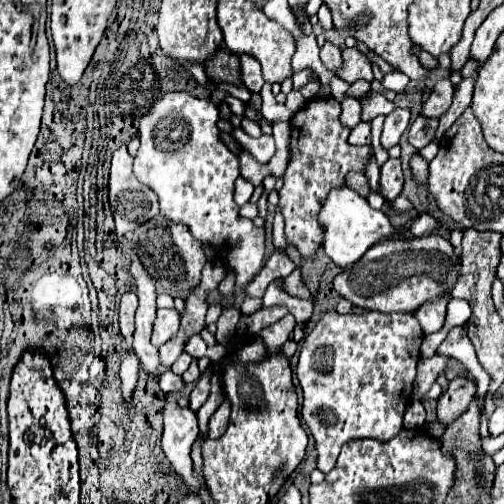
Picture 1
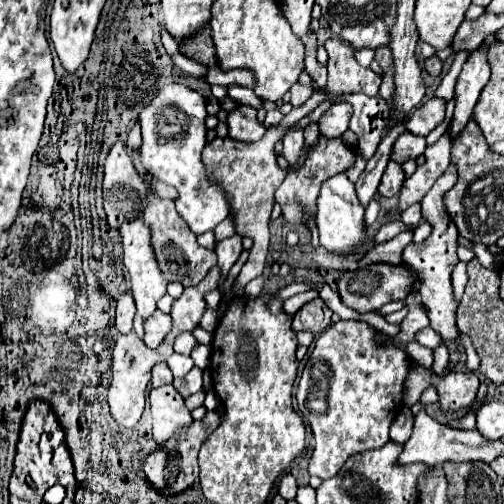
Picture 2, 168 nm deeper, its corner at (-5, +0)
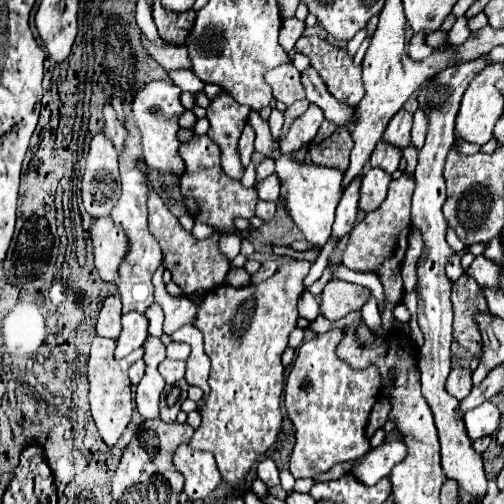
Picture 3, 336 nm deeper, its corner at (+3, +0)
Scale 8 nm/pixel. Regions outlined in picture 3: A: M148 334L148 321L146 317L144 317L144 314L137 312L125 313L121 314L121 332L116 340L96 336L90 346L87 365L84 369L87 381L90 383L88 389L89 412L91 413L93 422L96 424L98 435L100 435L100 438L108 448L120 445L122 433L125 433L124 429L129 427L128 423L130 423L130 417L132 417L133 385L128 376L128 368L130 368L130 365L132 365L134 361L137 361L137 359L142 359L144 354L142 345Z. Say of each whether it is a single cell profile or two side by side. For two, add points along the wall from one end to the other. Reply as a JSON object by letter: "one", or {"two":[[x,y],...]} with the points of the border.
{"A":{"two":[[116,340],[113,349],[113,356],[116,359],[125,356],[138,347],[141,348]]}}

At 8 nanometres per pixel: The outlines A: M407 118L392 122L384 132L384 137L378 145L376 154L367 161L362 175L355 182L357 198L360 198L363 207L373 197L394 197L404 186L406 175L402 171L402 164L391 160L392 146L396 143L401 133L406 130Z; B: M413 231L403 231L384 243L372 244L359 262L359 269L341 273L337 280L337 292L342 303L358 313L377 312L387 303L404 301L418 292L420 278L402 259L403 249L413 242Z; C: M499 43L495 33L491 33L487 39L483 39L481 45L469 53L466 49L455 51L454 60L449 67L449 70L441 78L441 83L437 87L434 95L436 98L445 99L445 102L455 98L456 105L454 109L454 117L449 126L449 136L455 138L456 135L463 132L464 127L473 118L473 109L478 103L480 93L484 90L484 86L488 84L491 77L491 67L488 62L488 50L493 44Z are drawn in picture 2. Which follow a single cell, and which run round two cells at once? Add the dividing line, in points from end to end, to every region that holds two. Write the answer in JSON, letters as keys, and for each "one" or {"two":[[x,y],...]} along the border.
{"A":{"two":[[391,160],[383,170],[379,180],[376,189],[378,194]]},"B":{"two":[[402,262],[397,264],[383,261],[372,262],[359,269]]},"C":{"two":[[470,53],[457,76],[453,90],[454,97]]}}

